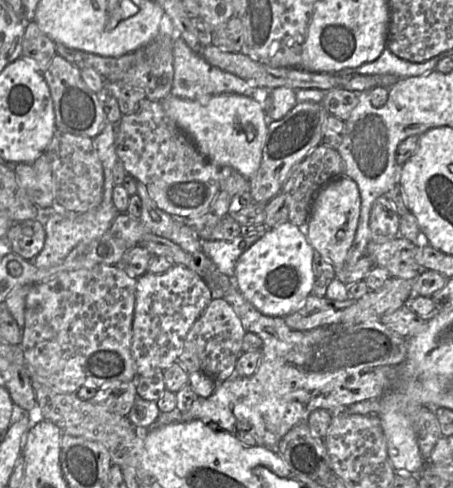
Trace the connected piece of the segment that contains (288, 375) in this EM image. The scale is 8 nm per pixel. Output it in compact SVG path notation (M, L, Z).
M136 180L136 186L136 195L140 197L142 202L141 222L153 234L172 241L191 254L203 269L202 279L209 287L212 298L221 298L228 302L239 317L245 331L258 335L263 342L261 360L253 375L249 377L233 375L229 379L219 382L209 397L198 397L185 412L181 412L177 408L171 412L160 412L156 422L149 428L198 419L205 424L214 422L222 430L233 434L235 430L252 431L256 438L256 445L276 450L281 438L294 426L307 422L310 413L314 410L322 408L336 412L354 403L380 399L386 392L400 383L400 368L407 356L408 338L390 330L380 319L360 324L332 324L308 331L297 331L289 328L283 317L266 316L260 313L237 289L235 277L228 277L219 271L215 263L203 252L200 237L184 223L184 217L171 215L161 210L152 200L146 186L141 181Z

